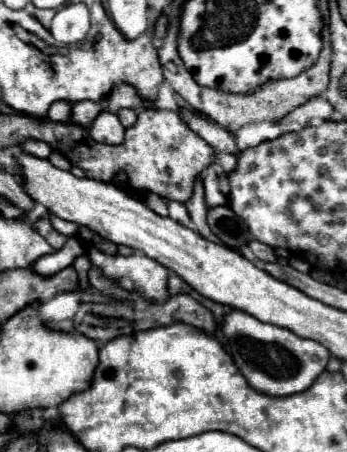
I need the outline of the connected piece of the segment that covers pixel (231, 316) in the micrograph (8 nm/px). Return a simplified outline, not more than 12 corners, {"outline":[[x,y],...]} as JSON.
{"outline":[[225,314],[227,352],[267,396],[305,392],[331,356],[319,342]]}

